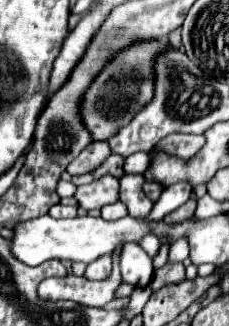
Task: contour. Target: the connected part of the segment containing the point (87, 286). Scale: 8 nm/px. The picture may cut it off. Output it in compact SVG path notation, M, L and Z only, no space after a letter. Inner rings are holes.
M119 245L113 251L115 269L111 271L111 277L101 279L101 281L89 281L85 277L75 277L75 275L67 275L65 279L51 277L51 279L45 279L37 287L39 299L43 299L43 301L75 301L85 307L105 307L115 297L115 291L123 281L121 271L119 271L121 247L123 245Z

